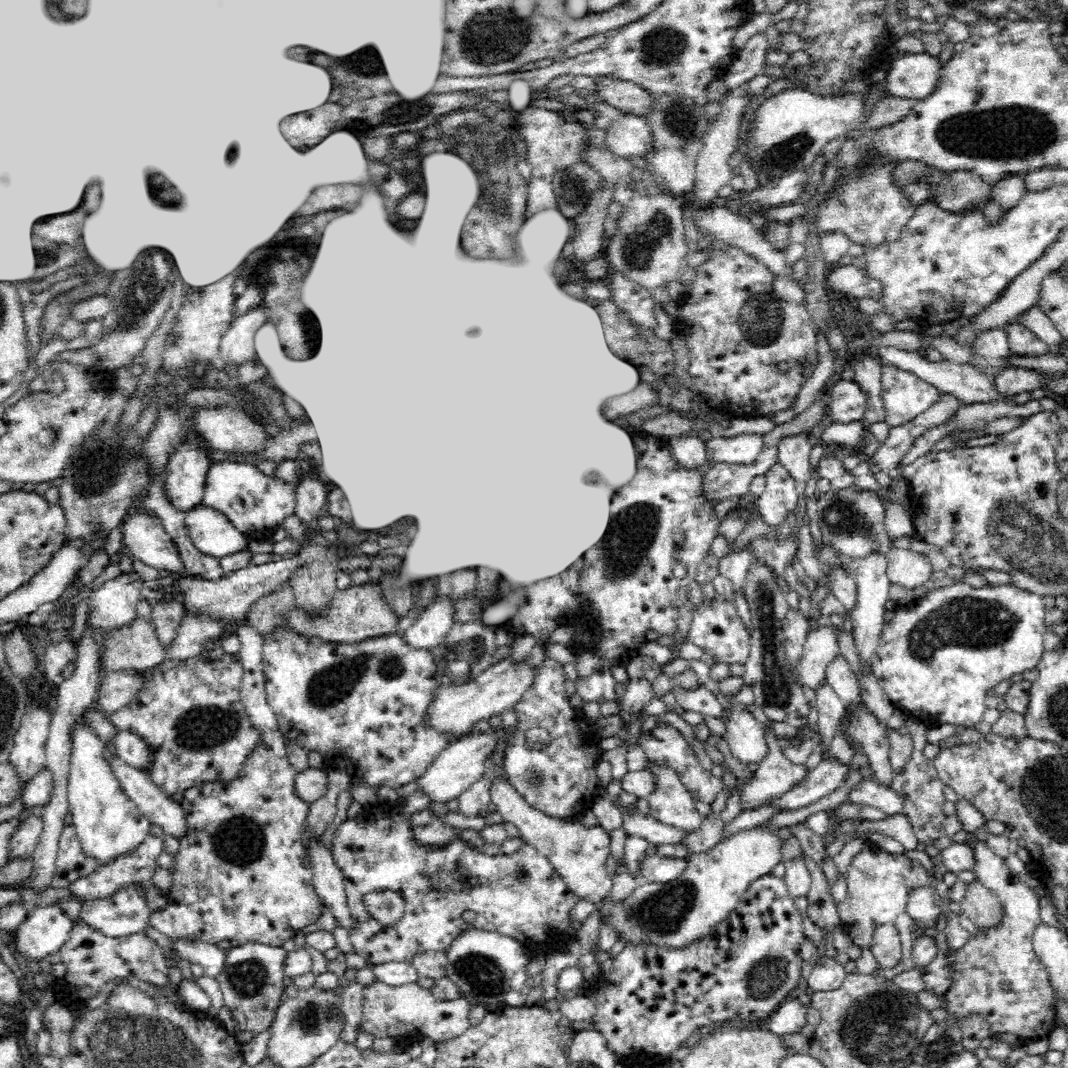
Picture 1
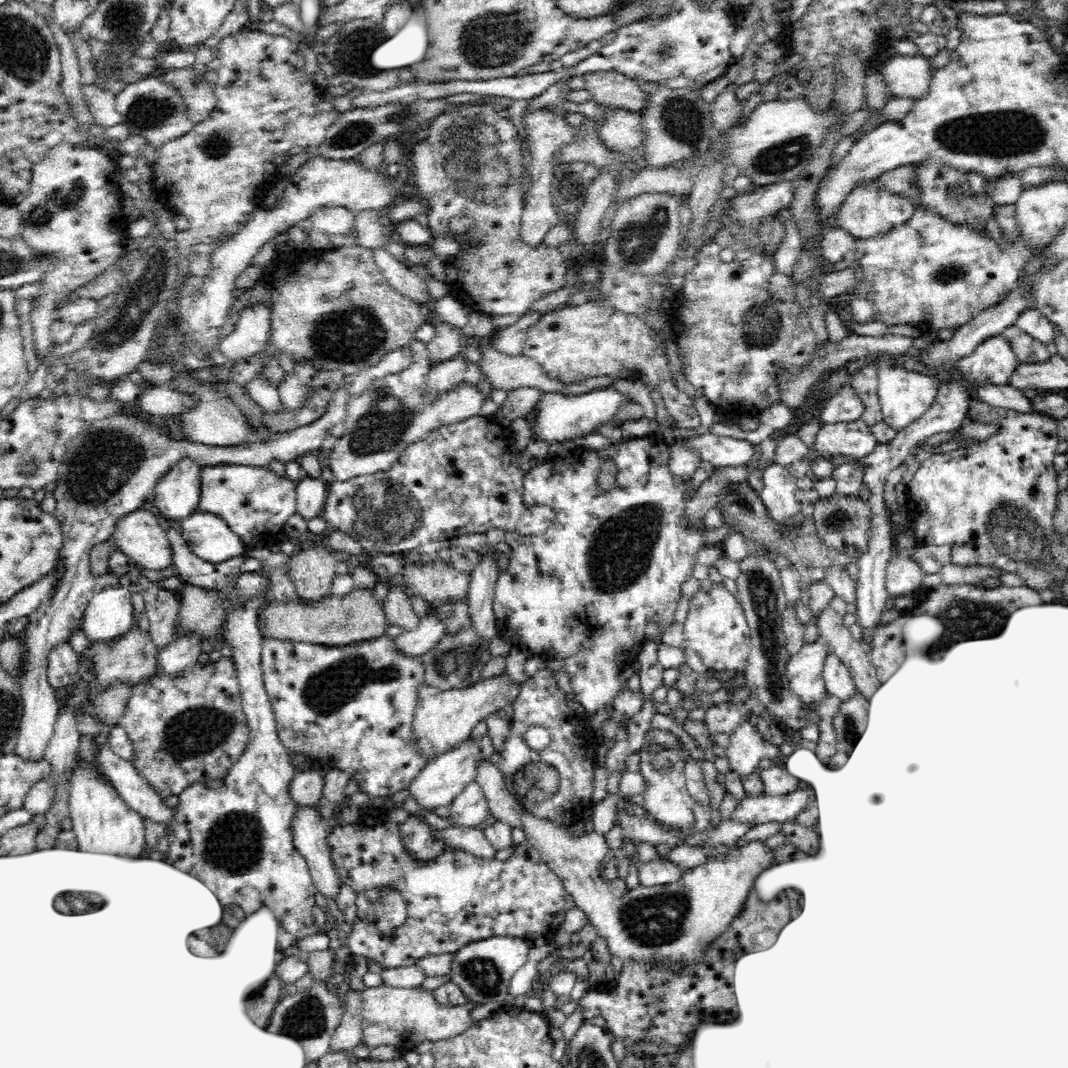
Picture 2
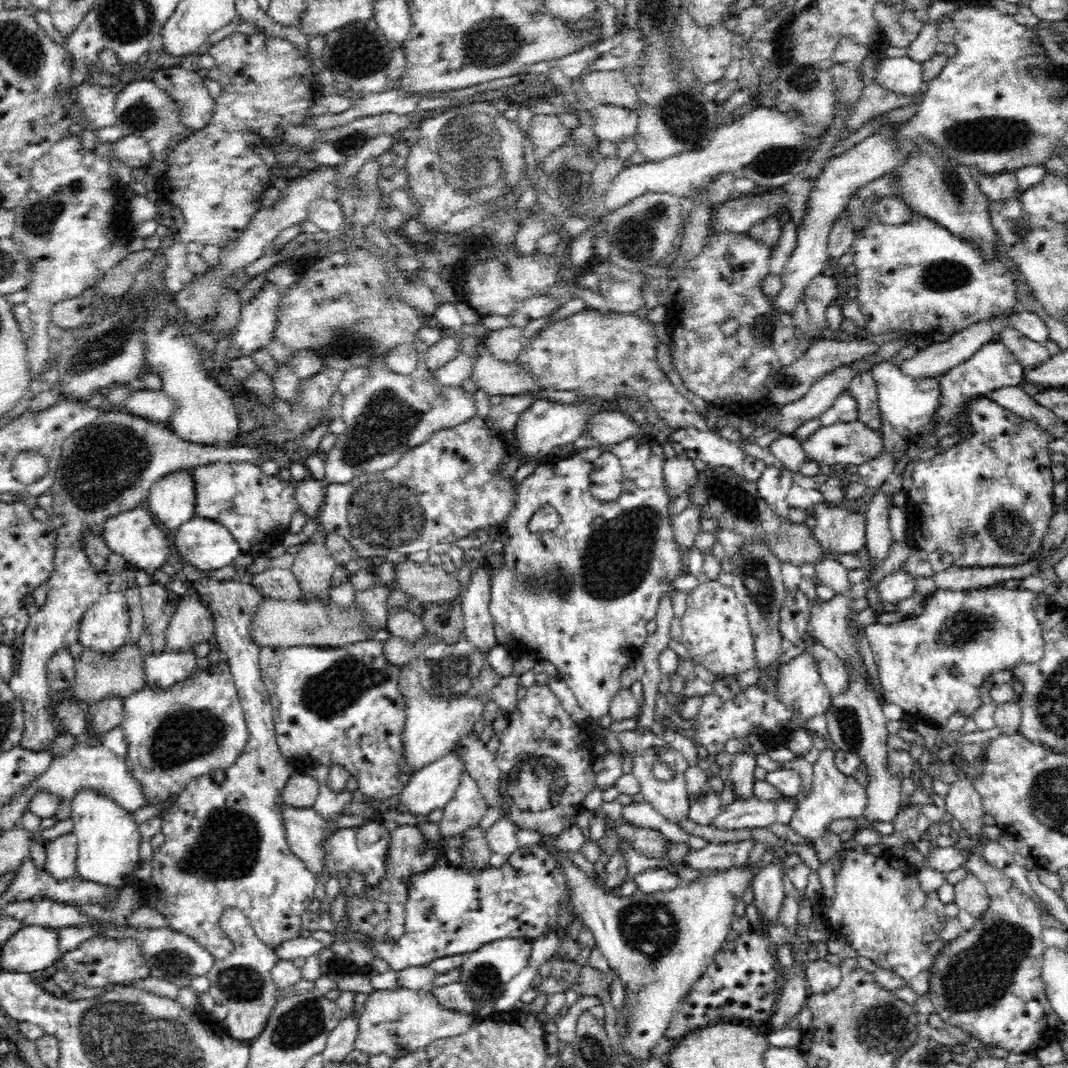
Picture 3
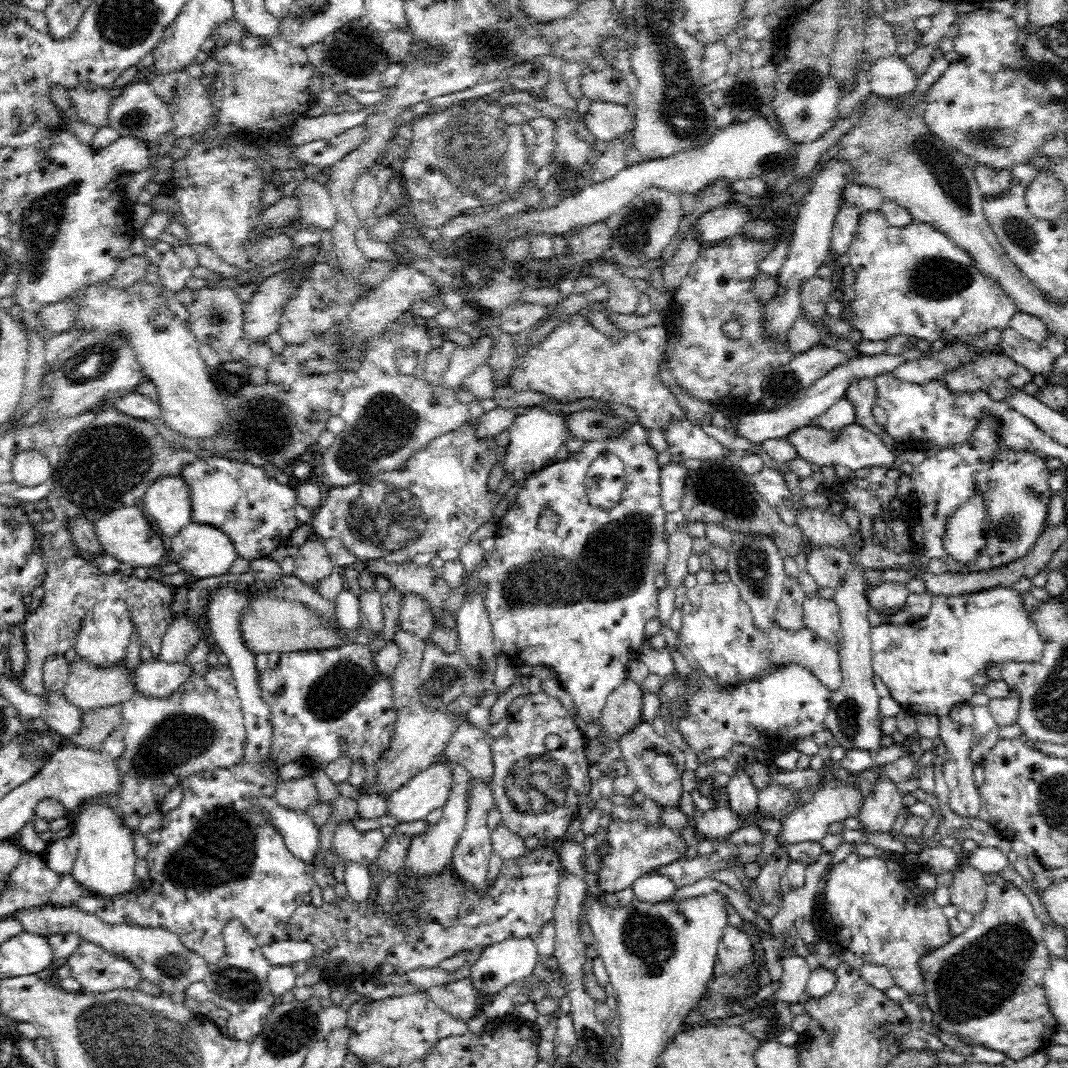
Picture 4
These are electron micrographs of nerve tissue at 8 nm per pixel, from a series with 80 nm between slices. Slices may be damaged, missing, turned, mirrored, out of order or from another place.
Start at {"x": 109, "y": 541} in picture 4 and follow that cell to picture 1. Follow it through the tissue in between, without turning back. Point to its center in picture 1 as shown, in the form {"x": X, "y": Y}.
{"x": 145, "y": 538}

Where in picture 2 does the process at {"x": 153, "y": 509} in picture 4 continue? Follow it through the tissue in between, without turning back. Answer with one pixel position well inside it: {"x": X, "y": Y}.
{"x": 177, "y": 494}

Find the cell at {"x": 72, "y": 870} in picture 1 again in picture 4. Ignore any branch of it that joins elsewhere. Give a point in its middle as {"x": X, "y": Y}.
{"x": 61, "y": 857}

